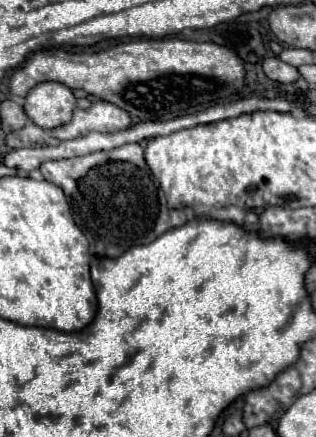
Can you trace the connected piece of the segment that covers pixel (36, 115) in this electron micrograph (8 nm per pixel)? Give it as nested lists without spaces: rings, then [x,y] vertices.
[[[54,81],[38,83],[34,89],[30,89],[24,103],[26,115],[42,129],[66,125],[72,119],[74,109],[76,109],[74,93],[66,85]]]

